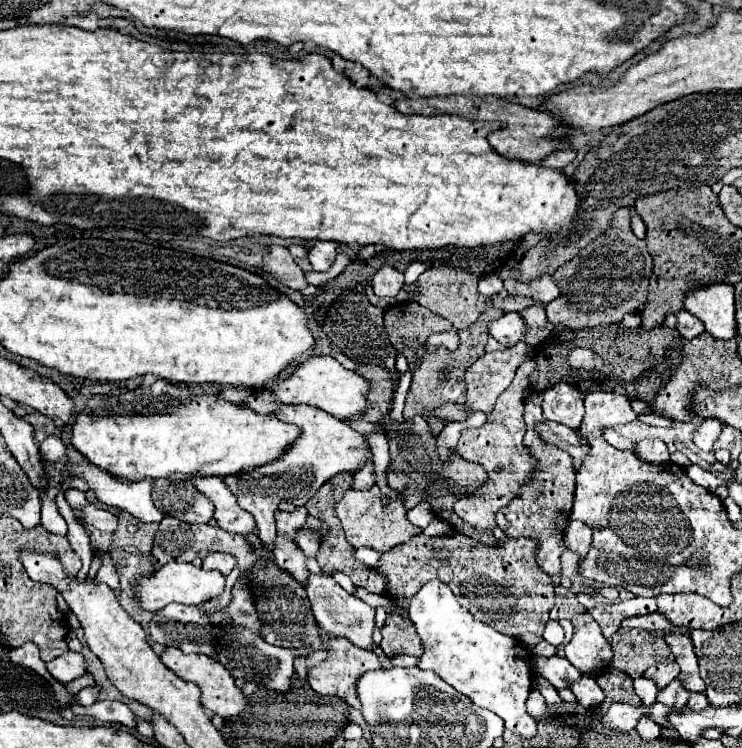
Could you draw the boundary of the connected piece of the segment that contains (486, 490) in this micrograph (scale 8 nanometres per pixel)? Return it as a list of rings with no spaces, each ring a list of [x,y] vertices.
[[[534,359],[524,361],[518,367],[516,377],[510,383],[510,387],[498,397],[494,411],[488,415],[488,421],[478,429],[464,429],[460,433],[458,455],[466,461],[480,463],[484,467],[484,471],[488,473],[488,481],[482,487],[478,487],[474,493],[460,497],[454,503],[454,513],[458,517],[462,517],[466,523],[470,523],[482,531],[492,531],[496,527],[496,523],[494,523],[496,511],[500,507],[508,505],[512,501],[512,497],[516,497],[520,485],[524,485],[524,481],[528,481],[528,477],[532,475],[532,469],[536,467],[534,457],[522,445],[522,437],[526,433],[526,423],[522,419],[522,405],[524,405],[522,391],[528,387],[528,375],[534,371],[534,367],[536,367]]]

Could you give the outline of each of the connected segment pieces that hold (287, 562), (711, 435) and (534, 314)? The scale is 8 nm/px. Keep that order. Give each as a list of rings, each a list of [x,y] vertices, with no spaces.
[[[278,535],[274,541],[274,557],[276,565],[280,565],[284,571],[288,571],[292,577],[298,577],[300,583],[304,583],[304,577],[308,577],[306,569],[306,557],[296,547],[294,539],[288,535]]]
[[[704,419],[702,425],[696,429],[696,433],[692,435],[692,441],[696,447],[700,447],[702,451],[712,451],[714,441],[718,439],[720,431],[722,431],[722,421],[716,419]]]
[[[538,303],[522,309],[522,311],[520,311],[520,317],[522,317],[524,323],[530,325],[530,327],[544,327],[544,325],[548,323],[548,321],[546,321],[546,313],[544,313],[544,309],[542,309]]]

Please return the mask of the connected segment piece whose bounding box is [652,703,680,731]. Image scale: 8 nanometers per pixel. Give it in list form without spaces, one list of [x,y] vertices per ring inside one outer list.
[[[654,703],[654,705],[652,705],[652,719],[654,719],[660,727],[664,727],[664,729],[672,729],[672,731],[674,731],[674,727],[668,723],[668,721],[670,721],[668,717],[670,717],[674,711],[680,711],[680,709],[674,707],[674,705]]]

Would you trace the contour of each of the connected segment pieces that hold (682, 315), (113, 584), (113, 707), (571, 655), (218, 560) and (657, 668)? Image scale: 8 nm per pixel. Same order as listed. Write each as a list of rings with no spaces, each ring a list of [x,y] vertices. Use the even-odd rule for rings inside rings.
[[[684,309],[678,311],[678,313],[676,313],[676,319],[678,319],[676,329],[680,331],[680,335],[682,335],[684,339],[694,339],[694,337],[698,337],[700,333],[704,333],[702,321],[696,319],[694,315],[690,315],[688,311],[684,311]]]
[[[102,553],[102,567],[100,567],[96,577],[98,577],[98,581],[104,581],[110,589],[118,591],[118,575],[114,569],[114,561],[110,559],[108,553]]]
[[[96,701],[90,707],[73,705],[71,709],[74,715],[92,715],[104,723],[120,723],[130,729],[136,727],[134,713],[122,701]]]
[[[588,613],[574,615],[572,625],[574,635],[564,647],[566,659],[584,673],[604,671],[612,659],[612,647],[600,633],[600,625]]]
[[[212,553],[212,555],[208,555],[208,557],[204,559],[202,567],[204,567],[206,571],[216,569],[216,571],[220,571],[224,577],[228,577],[230,571],[236,567],[236,561],[232,561],[232,557],[228,557],[228,553]]]
[[[666,663],[666,665],[652,665],[644,673],[644,677],[650,679],[650,681],[654,681],[658,689],[664,689],[670,681],[674,681],[678,677],[678,673],[680,673],[680,669],[678,669],[676,663]]]

